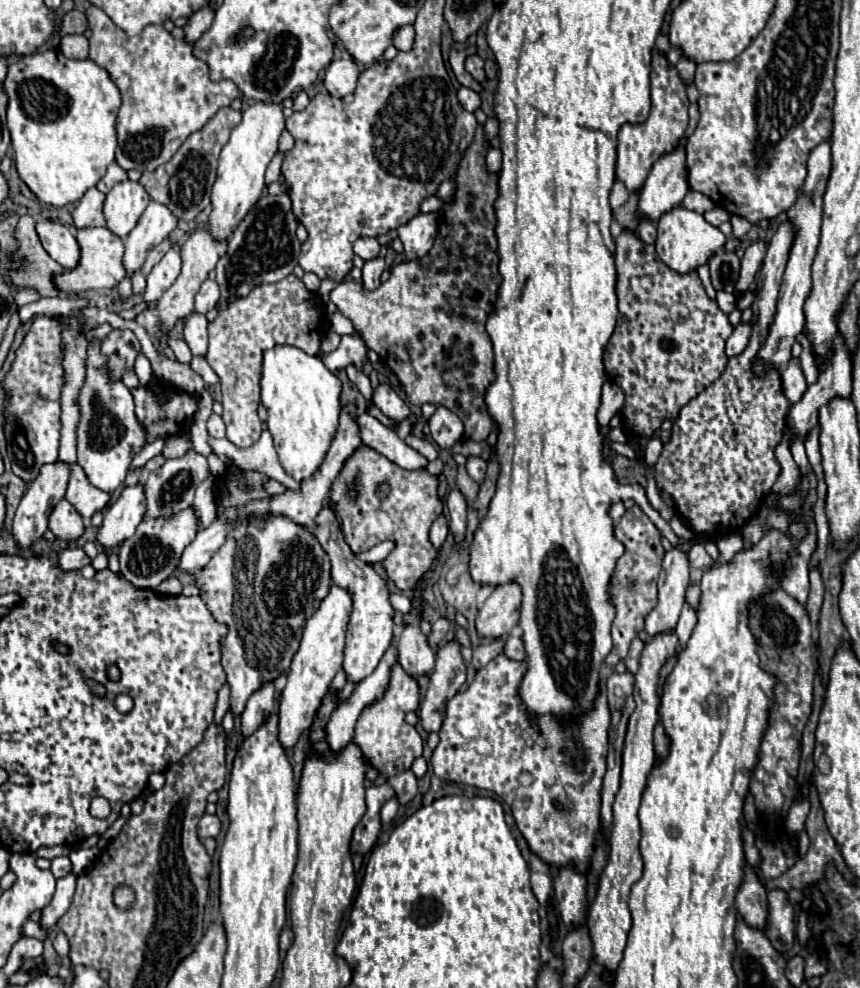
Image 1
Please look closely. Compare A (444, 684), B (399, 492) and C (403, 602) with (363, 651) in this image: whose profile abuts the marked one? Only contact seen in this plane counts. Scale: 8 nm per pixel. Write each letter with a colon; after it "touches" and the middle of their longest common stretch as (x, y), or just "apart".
A: apart
B: touches (341, 529)
C: touches (389, 601)

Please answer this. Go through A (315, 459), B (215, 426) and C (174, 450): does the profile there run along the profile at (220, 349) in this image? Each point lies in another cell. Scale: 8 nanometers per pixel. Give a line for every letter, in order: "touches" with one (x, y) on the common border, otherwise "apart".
A: touches (271, 349)
B: touches (225, 426)
C: apart

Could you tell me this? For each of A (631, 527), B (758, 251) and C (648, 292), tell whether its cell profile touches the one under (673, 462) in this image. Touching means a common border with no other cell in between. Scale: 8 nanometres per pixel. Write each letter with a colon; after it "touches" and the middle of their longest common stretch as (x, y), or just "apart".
A: apart
B: touches (762, 260)
C: touches (703, 389)

